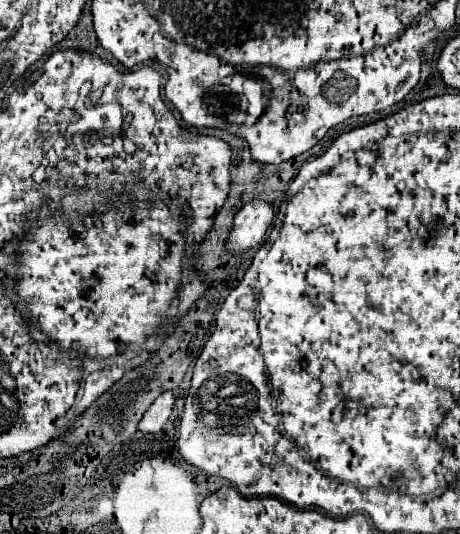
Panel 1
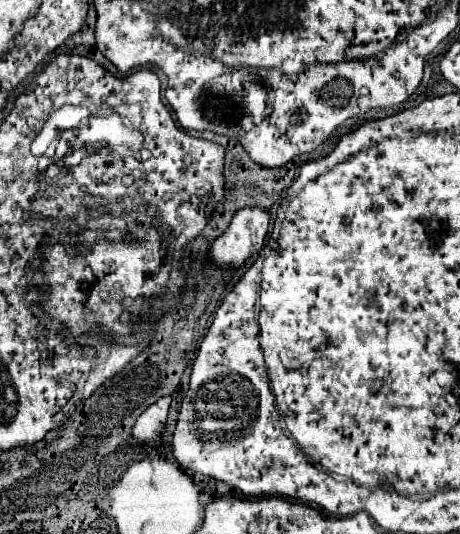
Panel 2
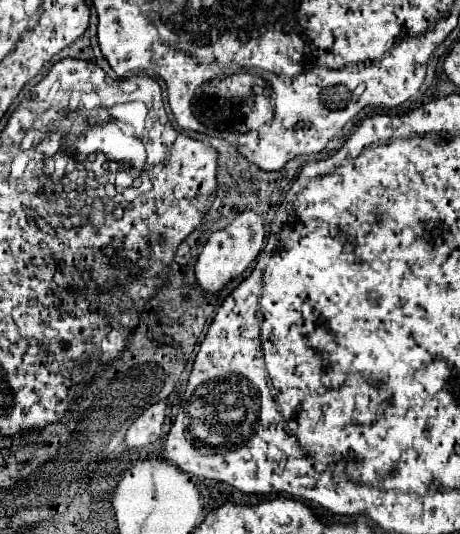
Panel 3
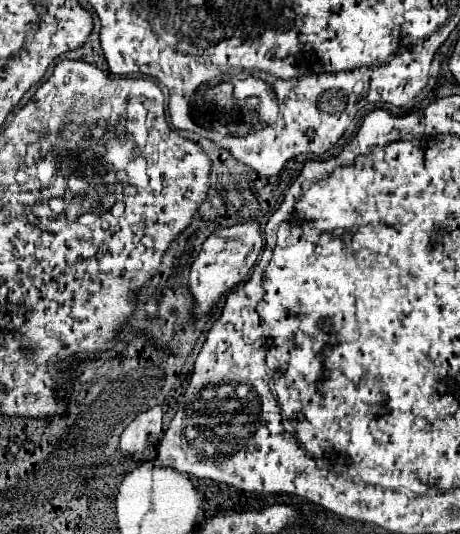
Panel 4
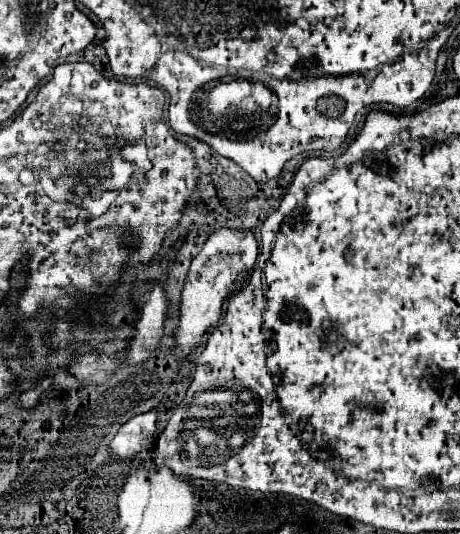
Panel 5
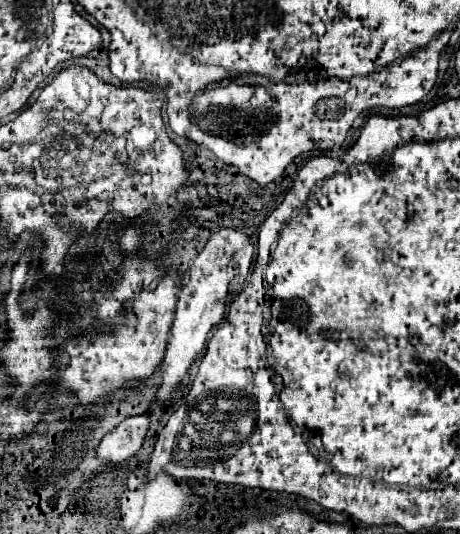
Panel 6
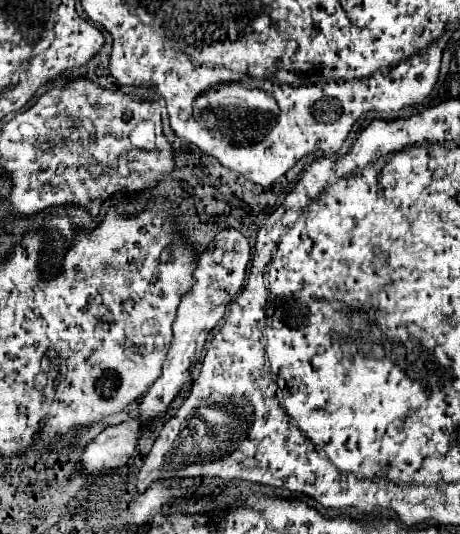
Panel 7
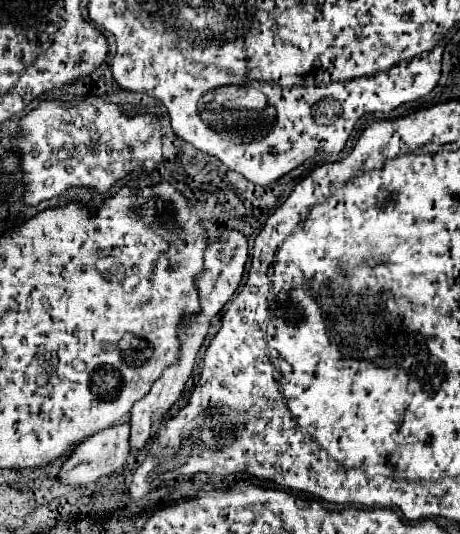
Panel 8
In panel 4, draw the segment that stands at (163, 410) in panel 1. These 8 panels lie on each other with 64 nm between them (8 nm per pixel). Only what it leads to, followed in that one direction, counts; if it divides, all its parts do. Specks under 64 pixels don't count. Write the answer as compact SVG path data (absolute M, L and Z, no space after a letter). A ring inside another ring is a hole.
M154 406L144 414L136 416L136 420L122 432L120 450L124 454L142 452L150 442L156 444L162 436L162 408Z

